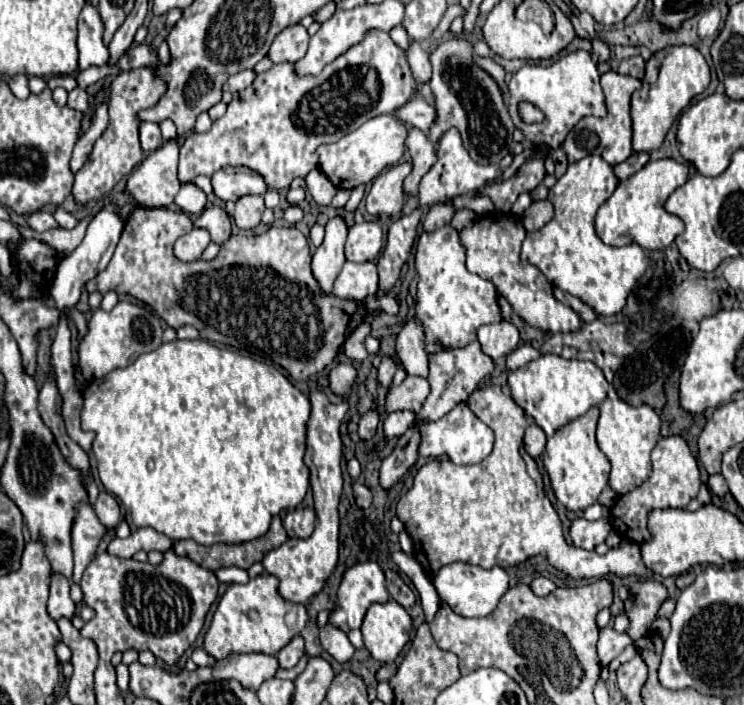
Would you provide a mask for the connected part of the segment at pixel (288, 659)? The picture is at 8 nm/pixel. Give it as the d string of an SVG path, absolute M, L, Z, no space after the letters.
M296 636L290 644L286 644L280 652L278 652L278 664L280 668L294 668L298 664L298 660L304 656L304 640L302 636Z

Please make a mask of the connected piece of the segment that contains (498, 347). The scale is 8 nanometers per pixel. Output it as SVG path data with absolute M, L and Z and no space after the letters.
M504 320L498 324L480 326L478 340L482 344L482 350L494 360L510 354L520 344L520 336L518 336L516 326L510 322L504 322Z

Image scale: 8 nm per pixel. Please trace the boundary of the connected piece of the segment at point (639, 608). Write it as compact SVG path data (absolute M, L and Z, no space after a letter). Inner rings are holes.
M644 580L636 582L630 590L634 596L630 596L624 606L630 618L630 630L628 636L632 640L638 640L648 634L658 608L664 600L668 600L668 590L664 584L658 584L656 580Z

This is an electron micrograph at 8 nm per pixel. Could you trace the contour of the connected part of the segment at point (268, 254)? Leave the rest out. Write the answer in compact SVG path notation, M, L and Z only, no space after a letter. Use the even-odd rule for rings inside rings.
M136 208L132 212L132 216L126 220L126 226L124 226L124 232L122 232L122 238L118 242L118 250L114 252L108 268L104 272L100 272L100 276L96 276L96 280L92 280L92 284L86 284L86 290L92 294L92 292L110 292L114 290L116 294L130 294L134 298L138 298L140 302L148 304L168 326L172 328L178 328L178 326L184 326L184 324L190 324L194 326L198 332L200 332L200 338L202 340L214 340L214 342L220 342L220 344L226 344L226 346L232 346L248 356L254 356L254 358L260 358L260 360L270 360L278 366L282 366L284 370L288 370L288 374L296 380L296 382L302 382L302 374L304 374L304 380L310 378L312 374L316 372L322 372L338 354L340 346L344 344L344 340L348 338L348 332L358 326L362 322L362 314L364 314L364 308L362 308L362 302L354 302L354 300L342 300L342 298L336 298L334 294L324 294L320 292L320 286L316 284L312 272L310 272L310 250L308 250L308 242L306 238L302 236L300 230L296 230L294 226L290 228L276 228L276 226L270 226L262 236L232 236L232 240L228 240L228 244L224 244L220 248L220 254L216 260L212 262L206 262L206 260L196 260L196 262L180 262L178 258L174 258L174 252L172 252L172 246L174 242L178 240L178 236L184 234L184 224L170 224L170 222L184 222L184 212L176 212L176 210L170 210L170 208Z

